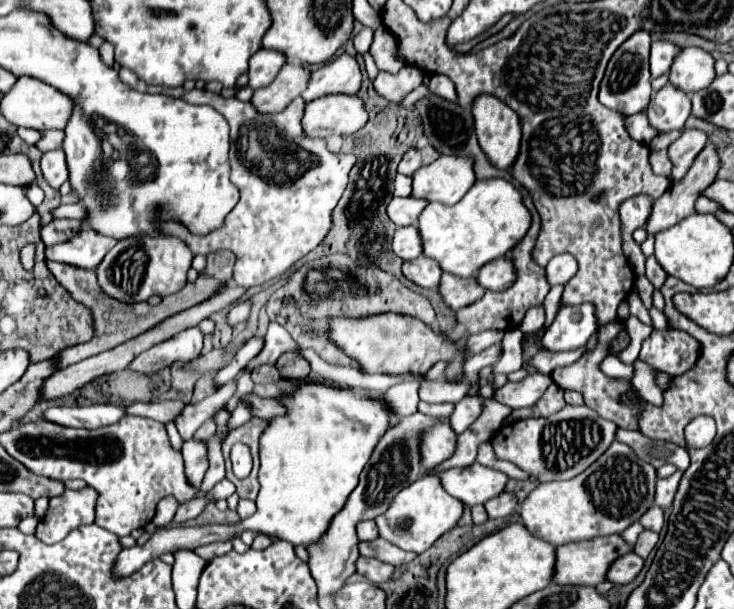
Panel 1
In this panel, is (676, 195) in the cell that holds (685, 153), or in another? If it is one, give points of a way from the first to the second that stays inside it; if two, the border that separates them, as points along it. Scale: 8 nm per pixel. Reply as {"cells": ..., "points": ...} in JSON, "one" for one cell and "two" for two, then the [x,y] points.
{"cells":"two","points":[[671,182],[681,181],[686,176],[696,157],[709,142]]}

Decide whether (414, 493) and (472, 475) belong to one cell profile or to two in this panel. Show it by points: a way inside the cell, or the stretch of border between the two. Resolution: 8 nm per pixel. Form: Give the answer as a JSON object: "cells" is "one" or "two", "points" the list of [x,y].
{"cells":"two","points":[[432,472],[435,476],[438,476],[440,478],[442,487],[446,490],[446,493],[462,501],[462,503],[465,506]]}

